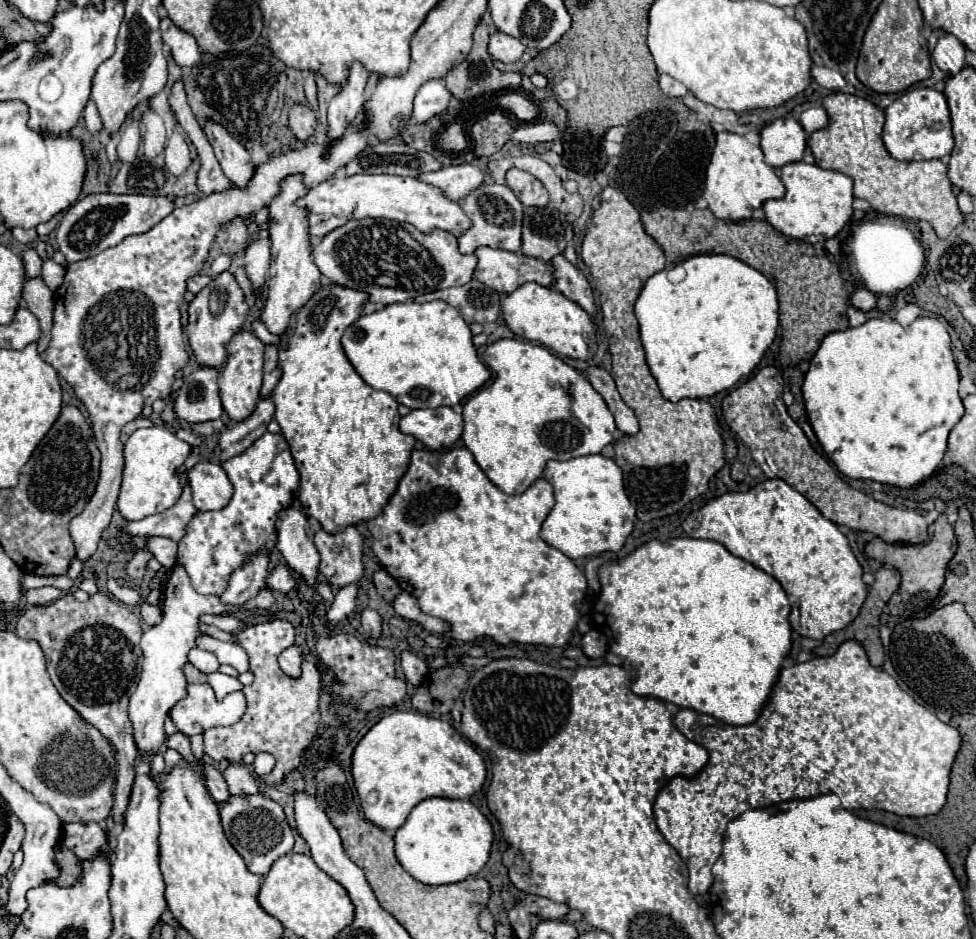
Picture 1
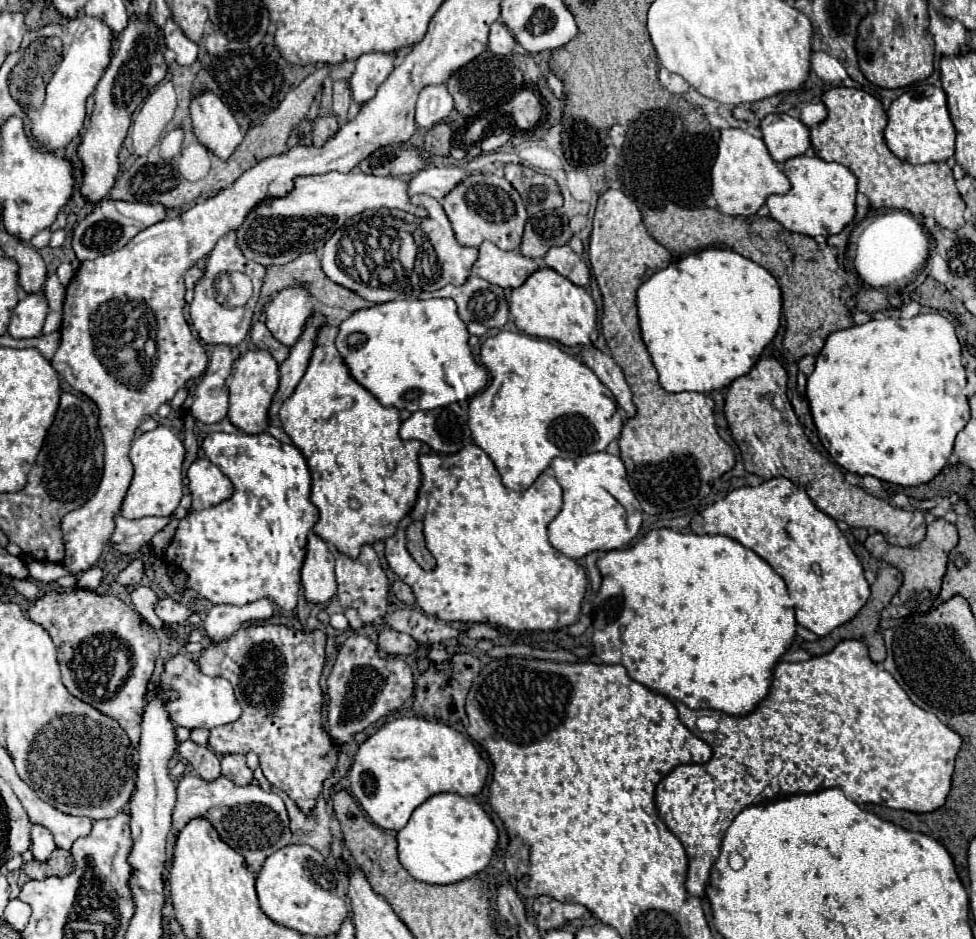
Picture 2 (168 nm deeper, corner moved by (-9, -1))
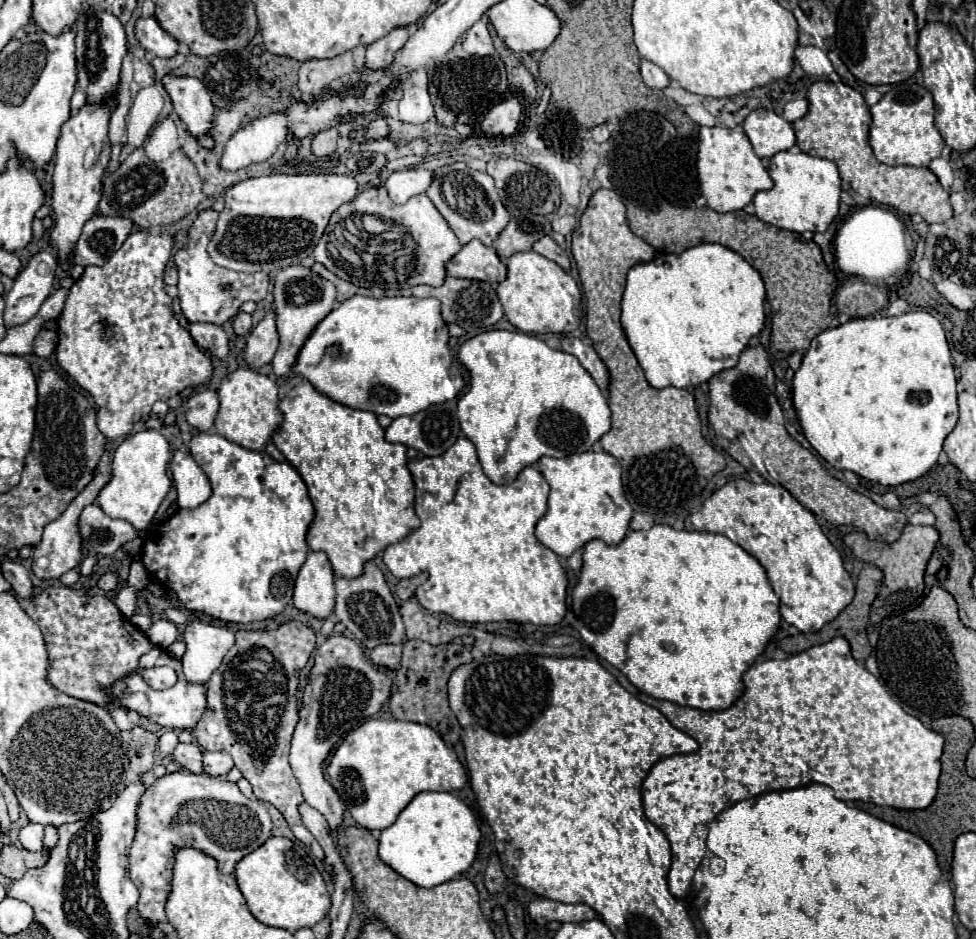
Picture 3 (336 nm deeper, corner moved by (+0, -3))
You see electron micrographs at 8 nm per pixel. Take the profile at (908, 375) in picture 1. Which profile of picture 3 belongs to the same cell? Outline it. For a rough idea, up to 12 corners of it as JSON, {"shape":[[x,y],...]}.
{"shape":[[941,322],[827,328],[793,378],[833,468],[899,486],[959,418]]}

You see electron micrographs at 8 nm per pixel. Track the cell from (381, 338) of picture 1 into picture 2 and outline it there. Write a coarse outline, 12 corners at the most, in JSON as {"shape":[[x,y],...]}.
{"shape":[[450,298],[352,312],[334,344],[382,406],[486,386]]}

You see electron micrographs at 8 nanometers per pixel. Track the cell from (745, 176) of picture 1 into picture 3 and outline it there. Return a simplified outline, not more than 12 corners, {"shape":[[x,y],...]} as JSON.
{"shape":[[699,130],[697,174],[715,212],[773,180],[745,132]]}

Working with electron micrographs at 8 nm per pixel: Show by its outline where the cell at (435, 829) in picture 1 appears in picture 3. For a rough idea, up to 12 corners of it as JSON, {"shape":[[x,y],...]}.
{"shape":[[421,792],[379,856],[433,888],[465,872],[481,830],[449,792]]}

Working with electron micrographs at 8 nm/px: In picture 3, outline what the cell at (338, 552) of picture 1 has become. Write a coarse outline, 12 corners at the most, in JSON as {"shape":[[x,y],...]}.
{"shape":[[373,560],[337,578],[335,616],[365,646],[401,644],[397,602]]}

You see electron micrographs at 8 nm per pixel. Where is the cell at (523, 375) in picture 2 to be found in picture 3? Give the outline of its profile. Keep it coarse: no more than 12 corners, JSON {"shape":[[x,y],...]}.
{"shape":[[525,332],[463,342],[457,418],[485,476],[587,452],[611,410]]}

